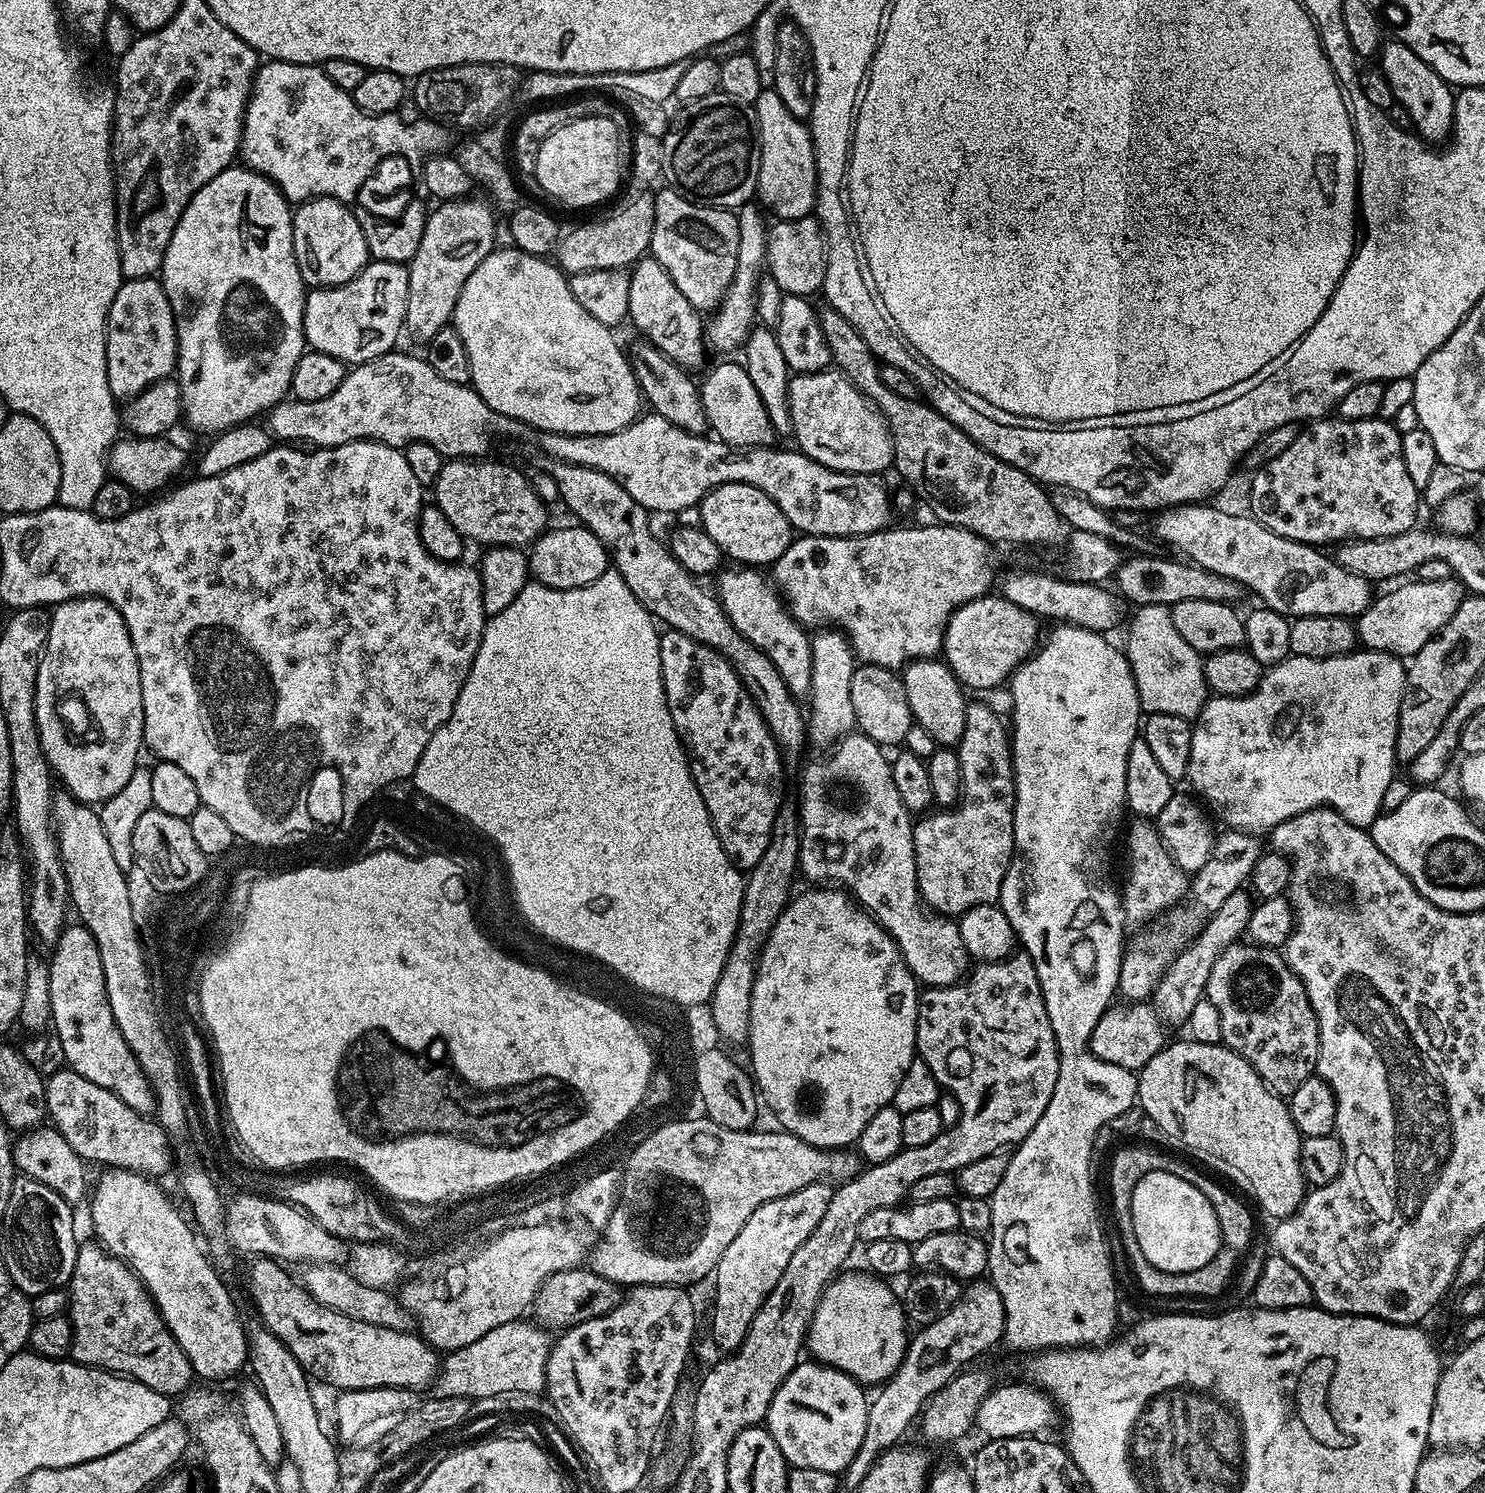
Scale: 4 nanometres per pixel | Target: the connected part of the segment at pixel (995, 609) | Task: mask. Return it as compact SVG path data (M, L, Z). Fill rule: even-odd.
M1001 594L979 596L963 604L961 608L953 610L944 631L942 656L965 689L996 688L1003 680L1005 683L1015 672L1016 667L1024 663L1036 651L1038 641L1042 636L1040 625L1042 625L1041 621L1036 616L1022 609L1022 607L1016 606L1014 602L1008 601Z

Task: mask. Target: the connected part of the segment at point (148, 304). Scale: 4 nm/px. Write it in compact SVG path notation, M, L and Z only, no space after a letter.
M147 276L124 280L108 311L106 334L106 382L117 401L133 400L154 382L167 380L176 371L178 338L176 319L159 279Z

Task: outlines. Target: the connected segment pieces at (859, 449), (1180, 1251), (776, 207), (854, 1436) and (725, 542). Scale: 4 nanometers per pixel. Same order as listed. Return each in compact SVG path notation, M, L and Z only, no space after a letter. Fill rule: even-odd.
M839 370L802 372L788 382L795 447L832 472L881 474L893 467L892 436L884 415Z
M1148 1172L1134 1186L1133 1230L1143 1254L1166 1272L1192 1271L1205 1266L1222 1247L1219 1219L1202 1191L1175 1174Z
M772 86L765 87L758 94L754 107L760 135L760 173L756 183L759 203L769 213L772 211L773 217L781 220L797 220L807 216L816 206L815 171L800 172L803 168L811 169L814 164L809 125L786 110L785 103Z
M801 1362L791 1374L784 1379L782 1386L774 1394L768 1407L766 1427L774 1438L778 1450L782 1450L785 1460L794 1468L810 1466L810 1470L826 1470L843 1473L847 1464L858 1453L866 1431L869 1397L864 1397L865 1389L842 1370L830 1368L819 1362Z
M723 484L710 490L700 501L699 512L699 523L718 542L725 557L744 566L775 564L794 539L794 529L786 514L762 490L749 484Z

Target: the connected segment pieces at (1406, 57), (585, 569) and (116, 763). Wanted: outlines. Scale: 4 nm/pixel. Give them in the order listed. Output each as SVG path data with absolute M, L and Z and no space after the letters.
M1399 42L1385 43L1378 53L1380 73L1390 82L1390 90L1397 104L1410 114L1412 128L1425 142L1444 142L1452 135L1452 124L1456 120L1456 98L1453 89L1410 46Z
M583 526L576 528L549 527L537 540L532 541L527 553L531 579L551 588L570 590L594 582L602 573L609 571L610 553L604 543Z
M82 596L78 600L68 600L64 604L55 605L51 609L52 621L50 622L50 634L48 635L48 641L44 647L44 653L40 659L40 665L38 666L38 678L36 679L36 725L38 726L38 734L40 735L40 741L42 742L42 750L44 751L44 757L48 765L52 767L53 773L58 777L63 787L70 793L75 800L80 801L81 804L87 804L89 806L100 806L105 800L114 797L114 794L118 793L118 790L122 789L122 786L126 786L130 780L131 774L138 766L136 760L140 756L140 748L142 752L142 745L144 744L144 707L142 706L142 682L140 681L140 667L138 666L138 658L136 657L136 647L134 642L130 638L130 634L126 630L126 622L122 618L122 614L118 614L118 610L113 604L108 604L104 600L98 599L96 596Z

